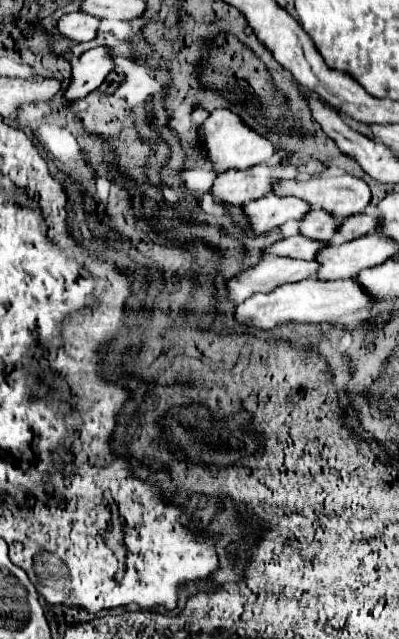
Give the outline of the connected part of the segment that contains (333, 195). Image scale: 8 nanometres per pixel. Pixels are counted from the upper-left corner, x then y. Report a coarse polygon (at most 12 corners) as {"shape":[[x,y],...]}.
{"shape":[[272,172],[272,193],[298,196],[348,218],[372,202],[368,184],[350,174],[310,180]]}

